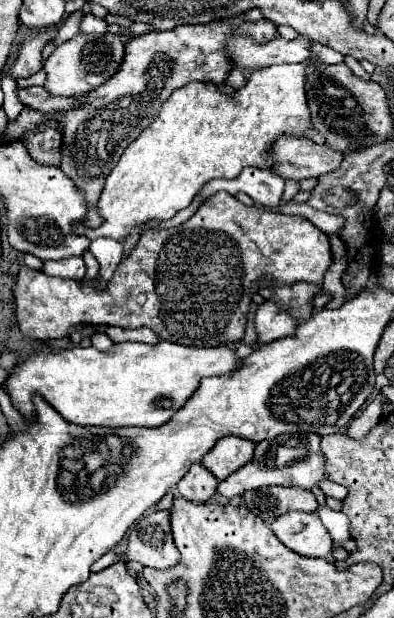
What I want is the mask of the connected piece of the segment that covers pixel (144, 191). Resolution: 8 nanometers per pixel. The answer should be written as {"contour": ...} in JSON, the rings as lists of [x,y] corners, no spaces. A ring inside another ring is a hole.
{"contour":[[[311,58],[309,62],[301,64],[275,64],[261,70],[255,70],[247,84],[235,94],[235,98],[229,98],[227,94],[221,94],[217,86],[193,82],[179,90],[175,90],[167,102],[163,102],[157,118],[133,140],[123,156],[119,158],[117,166],[107,176],[105,188],[97,202],[97,214],[103,218],[103,224],[99,228],[87,228],[85,220],[71,222],[71,232],[77,236],[87,236],[89,240],[95,240],[99,236],[107,236],[113,240],[123,242],[131,226],[143,224],[147,220],[159,218],[169,220],[179,210],[187,208],[193,200],[193,196],[201,190],[201,186],[215,178],[237,178],[245,166],[255,168],[267,168],[271,166],[271,160],[263,156],[265,150],[281,136],[281,134],[295,134],[305,136],[307,128],[311,126],[311,116],[307,110],[307,98],[305,98],[305,68],[307,64],[321,66],[317,58]]]}

